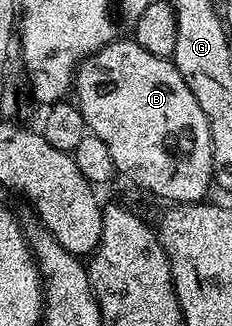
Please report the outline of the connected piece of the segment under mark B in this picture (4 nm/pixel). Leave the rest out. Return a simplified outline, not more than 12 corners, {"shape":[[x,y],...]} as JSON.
{"shape":[[110,42],[75,71],[88,131],[167,204],[213,190],[174,61]]}

